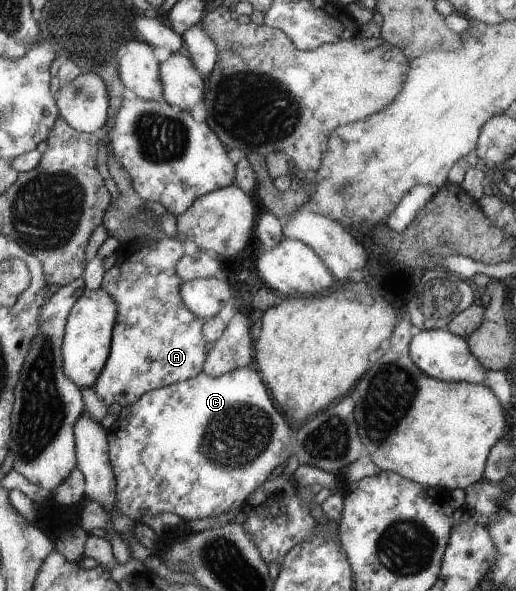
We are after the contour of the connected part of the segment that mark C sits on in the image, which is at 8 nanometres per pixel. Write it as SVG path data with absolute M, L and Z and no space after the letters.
M242 367L219 377L213 377L202 372L187 381L152 389L150 392L143 394L134 405L122 407L115 422L107 430L107 441L110 443L111 467L115 473L115 495L118 512L126 515L137 524L143 518L144 512L146 515L152 516L160 513L174 513L188 522L200 520L200 518L210 518L210 516L216 518L220 514L234 512L234 510L240 511L241 506L246 502L246 498L250 497L256 488L266 484L266 480L272 474L272 470L278 464L286 463L288 458L294 454L292 440L290 440L290 426L288 426L286 418L276 410L272 397L259 371L254 367Z

